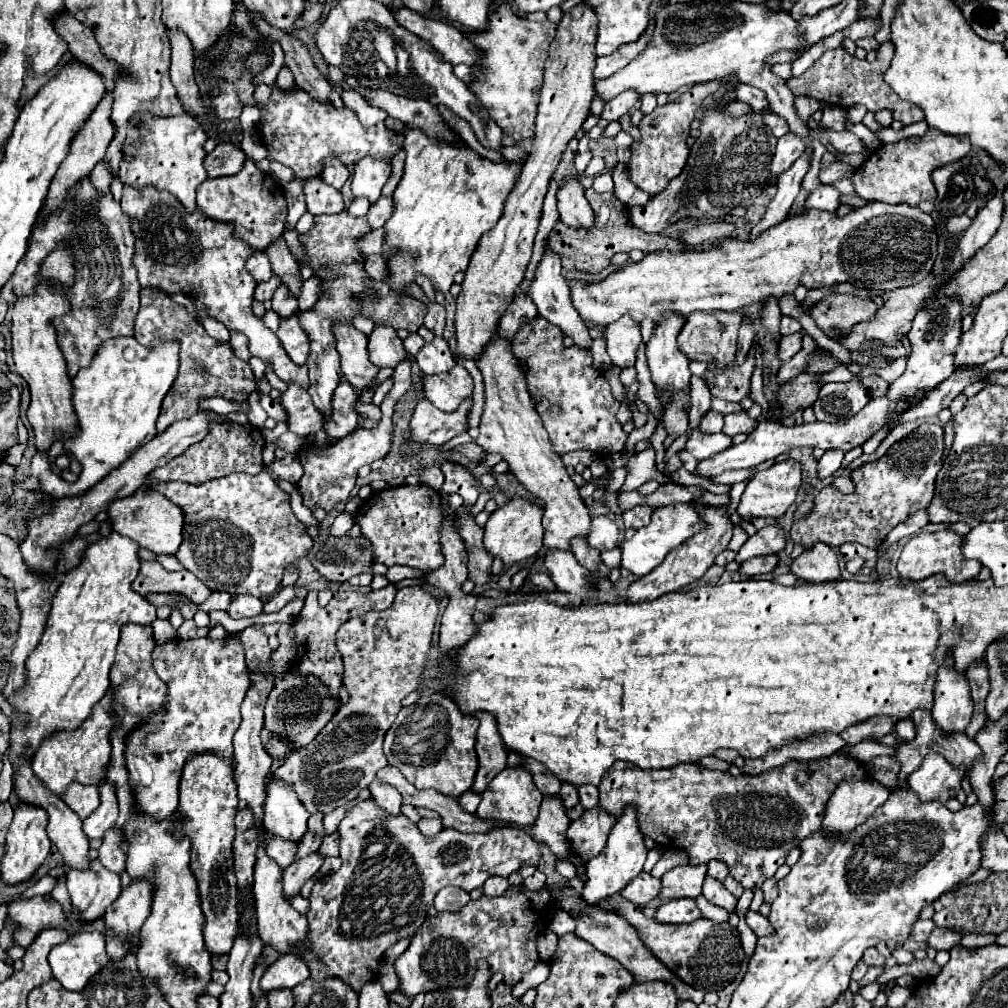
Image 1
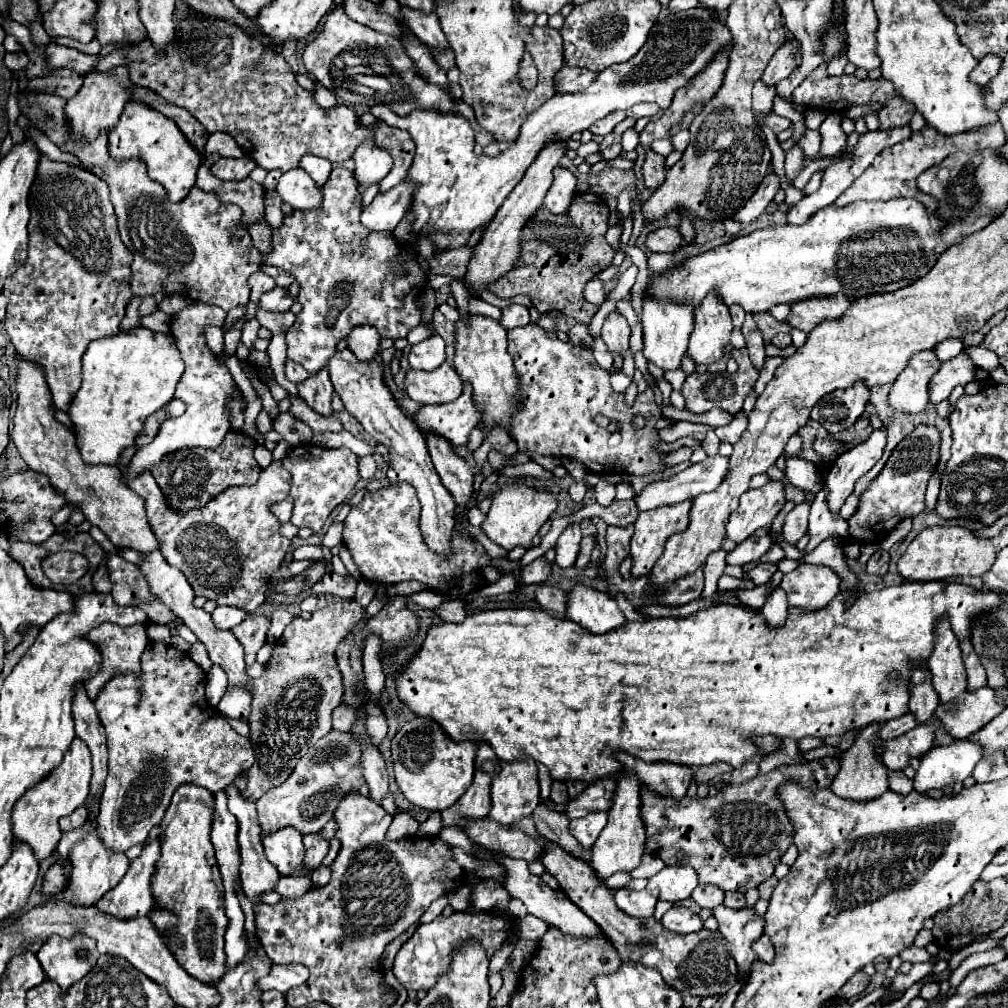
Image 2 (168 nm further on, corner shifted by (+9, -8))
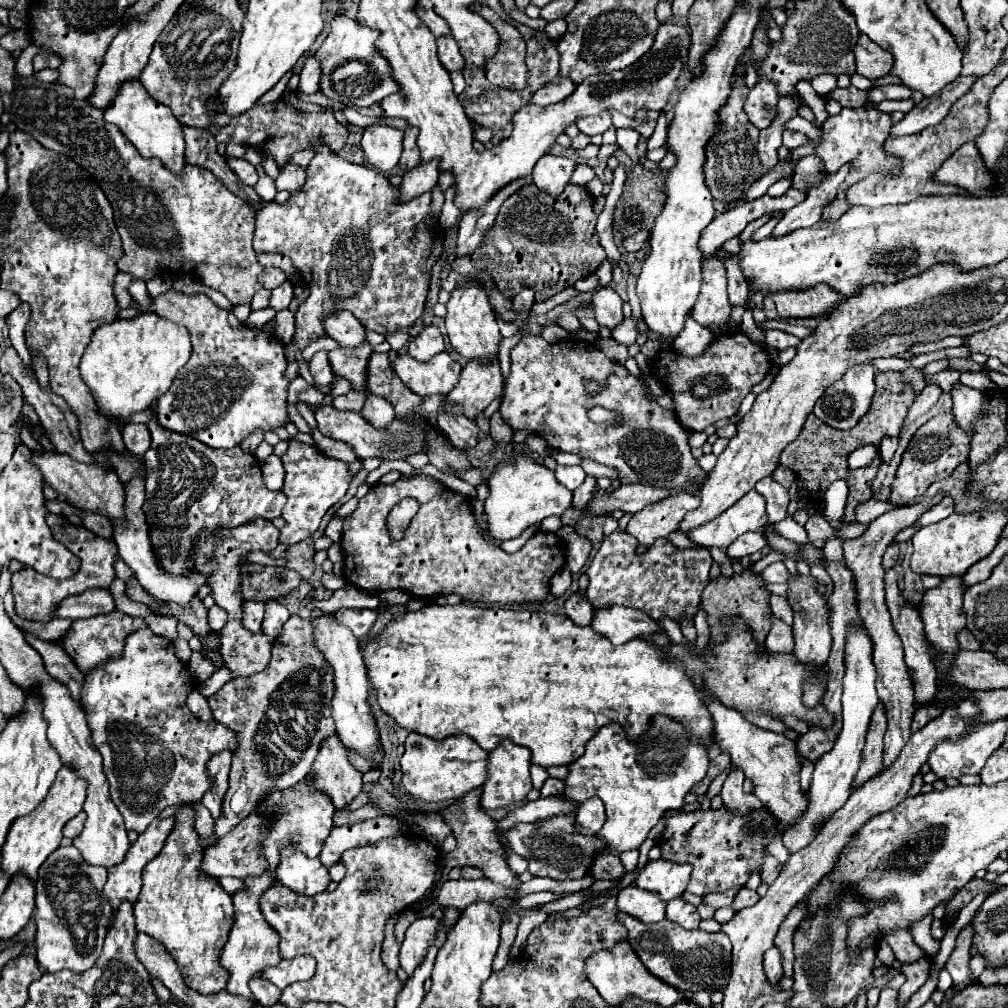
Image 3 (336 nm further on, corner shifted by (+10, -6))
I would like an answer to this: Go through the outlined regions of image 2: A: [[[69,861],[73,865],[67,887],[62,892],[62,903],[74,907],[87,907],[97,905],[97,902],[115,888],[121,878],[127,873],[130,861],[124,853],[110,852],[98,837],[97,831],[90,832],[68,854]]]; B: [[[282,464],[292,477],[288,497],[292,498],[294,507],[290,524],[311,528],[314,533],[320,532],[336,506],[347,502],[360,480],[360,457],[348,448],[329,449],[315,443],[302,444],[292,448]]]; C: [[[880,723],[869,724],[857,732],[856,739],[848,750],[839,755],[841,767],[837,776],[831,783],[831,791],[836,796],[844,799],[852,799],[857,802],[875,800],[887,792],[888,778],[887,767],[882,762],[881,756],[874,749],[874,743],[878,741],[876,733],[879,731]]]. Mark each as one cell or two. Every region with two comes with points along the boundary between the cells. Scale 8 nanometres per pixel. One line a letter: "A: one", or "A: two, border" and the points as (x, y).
A: one
B: one
C: one

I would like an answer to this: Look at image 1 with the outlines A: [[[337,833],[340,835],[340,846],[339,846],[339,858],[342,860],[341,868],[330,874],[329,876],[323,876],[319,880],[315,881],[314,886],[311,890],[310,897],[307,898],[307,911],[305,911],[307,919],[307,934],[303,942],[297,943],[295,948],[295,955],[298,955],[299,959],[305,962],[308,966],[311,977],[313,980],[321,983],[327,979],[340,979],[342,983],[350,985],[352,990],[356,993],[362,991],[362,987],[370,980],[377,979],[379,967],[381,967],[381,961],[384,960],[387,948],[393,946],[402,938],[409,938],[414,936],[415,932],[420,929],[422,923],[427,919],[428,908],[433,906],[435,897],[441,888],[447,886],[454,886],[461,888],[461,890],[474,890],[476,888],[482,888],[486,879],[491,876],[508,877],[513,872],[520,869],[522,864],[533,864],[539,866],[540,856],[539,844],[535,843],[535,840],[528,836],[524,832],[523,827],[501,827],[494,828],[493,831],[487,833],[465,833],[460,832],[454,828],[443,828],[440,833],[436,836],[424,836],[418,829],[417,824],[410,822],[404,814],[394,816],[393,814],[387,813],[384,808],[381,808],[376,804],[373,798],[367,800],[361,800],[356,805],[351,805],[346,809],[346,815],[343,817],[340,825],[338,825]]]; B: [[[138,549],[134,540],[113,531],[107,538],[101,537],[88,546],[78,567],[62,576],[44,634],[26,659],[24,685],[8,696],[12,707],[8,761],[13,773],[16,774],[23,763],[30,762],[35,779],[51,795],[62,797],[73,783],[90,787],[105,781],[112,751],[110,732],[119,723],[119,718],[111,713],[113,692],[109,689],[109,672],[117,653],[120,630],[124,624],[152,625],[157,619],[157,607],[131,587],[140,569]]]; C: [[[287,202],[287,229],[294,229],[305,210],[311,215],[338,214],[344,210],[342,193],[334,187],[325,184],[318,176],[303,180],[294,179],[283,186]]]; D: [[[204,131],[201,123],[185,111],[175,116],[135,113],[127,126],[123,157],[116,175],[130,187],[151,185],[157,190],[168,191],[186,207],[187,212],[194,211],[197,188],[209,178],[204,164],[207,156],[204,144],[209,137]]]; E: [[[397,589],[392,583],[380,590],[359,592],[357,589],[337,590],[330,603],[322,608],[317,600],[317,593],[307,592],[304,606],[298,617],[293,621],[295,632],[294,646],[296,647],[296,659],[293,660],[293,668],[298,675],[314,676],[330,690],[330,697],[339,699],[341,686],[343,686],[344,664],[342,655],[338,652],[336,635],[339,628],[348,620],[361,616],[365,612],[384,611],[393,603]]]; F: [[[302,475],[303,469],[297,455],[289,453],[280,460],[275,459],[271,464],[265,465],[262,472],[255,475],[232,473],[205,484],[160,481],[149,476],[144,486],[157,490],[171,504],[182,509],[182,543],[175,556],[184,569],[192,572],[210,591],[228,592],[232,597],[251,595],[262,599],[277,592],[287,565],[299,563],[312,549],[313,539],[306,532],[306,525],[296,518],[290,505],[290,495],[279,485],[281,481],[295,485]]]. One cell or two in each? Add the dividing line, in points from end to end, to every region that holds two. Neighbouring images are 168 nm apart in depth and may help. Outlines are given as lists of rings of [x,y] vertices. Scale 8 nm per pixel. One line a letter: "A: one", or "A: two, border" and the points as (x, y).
A: one
B: two, border (109, 689), (91, 708), (90, 714), (79, 727), (50, 735), (33, 754), (30, 762)
C: two, border (303, 180), (301, 190), (307, 209)
D: one
E: one
F: one

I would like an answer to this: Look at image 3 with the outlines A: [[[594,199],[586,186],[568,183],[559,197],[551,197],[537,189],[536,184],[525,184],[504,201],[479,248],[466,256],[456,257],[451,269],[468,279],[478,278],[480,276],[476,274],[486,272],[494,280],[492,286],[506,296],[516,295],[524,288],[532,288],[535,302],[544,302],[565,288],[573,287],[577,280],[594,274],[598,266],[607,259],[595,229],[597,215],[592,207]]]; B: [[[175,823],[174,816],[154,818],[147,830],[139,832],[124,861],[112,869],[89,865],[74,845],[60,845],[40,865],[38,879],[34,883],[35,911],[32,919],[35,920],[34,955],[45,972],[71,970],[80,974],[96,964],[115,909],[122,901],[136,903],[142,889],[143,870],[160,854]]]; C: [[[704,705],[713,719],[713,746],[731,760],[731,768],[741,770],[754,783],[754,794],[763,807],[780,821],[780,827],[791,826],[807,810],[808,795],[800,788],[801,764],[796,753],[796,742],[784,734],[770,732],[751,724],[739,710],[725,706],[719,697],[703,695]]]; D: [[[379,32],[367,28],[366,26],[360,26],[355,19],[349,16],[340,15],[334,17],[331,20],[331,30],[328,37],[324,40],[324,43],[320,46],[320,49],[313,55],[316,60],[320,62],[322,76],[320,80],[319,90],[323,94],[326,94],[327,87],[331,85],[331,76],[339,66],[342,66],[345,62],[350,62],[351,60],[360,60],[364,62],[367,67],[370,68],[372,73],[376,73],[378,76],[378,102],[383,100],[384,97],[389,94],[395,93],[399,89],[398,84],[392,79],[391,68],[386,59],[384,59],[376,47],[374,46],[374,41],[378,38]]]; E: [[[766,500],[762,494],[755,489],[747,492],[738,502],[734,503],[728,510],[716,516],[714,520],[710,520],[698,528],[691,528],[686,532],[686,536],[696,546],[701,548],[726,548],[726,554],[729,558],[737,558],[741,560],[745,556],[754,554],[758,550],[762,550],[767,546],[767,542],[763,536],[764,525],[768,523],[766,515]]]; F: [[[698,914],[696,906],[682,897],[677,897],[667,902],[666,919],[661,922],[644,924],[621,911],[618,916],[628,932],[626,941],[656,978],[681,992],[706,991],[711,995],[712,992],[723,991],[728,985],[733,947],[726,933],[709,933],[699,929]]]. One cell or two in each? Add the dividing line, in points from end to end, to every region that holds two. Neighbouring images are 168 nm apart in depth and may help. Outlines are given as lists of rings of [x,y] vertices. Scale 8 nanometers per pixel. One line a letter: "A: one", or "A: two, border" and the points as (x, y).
A: one
B: two, border (107, 869), (106, 881), (102, 891), (115, 908)
C: one
D: one
E: two, border (762, 533), (760, 531), (742, 533), (726, 548)
F: two, border (666, 919), (686, 929), (698, 929)

